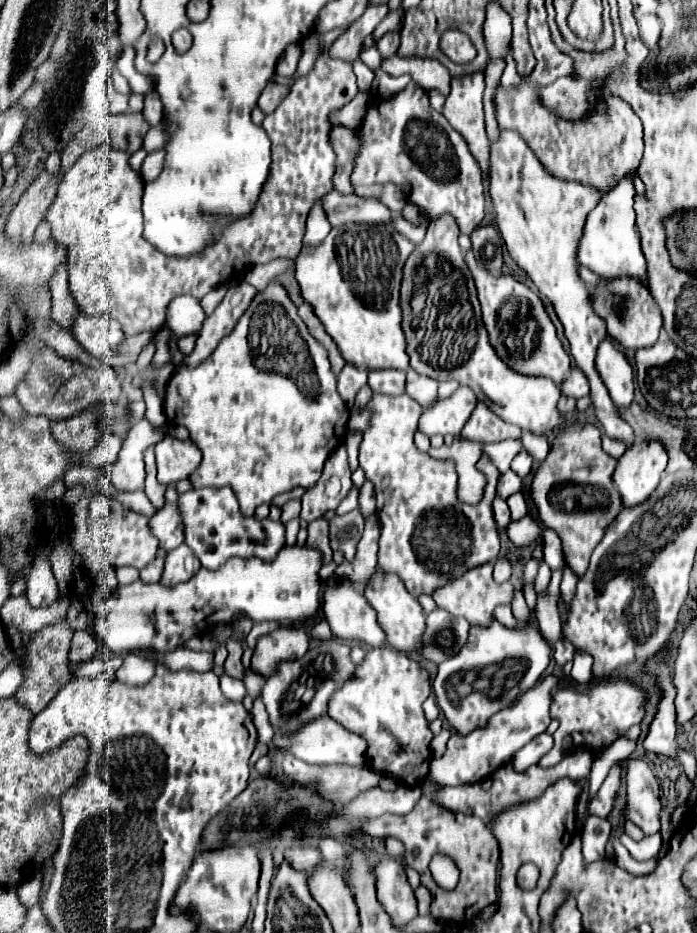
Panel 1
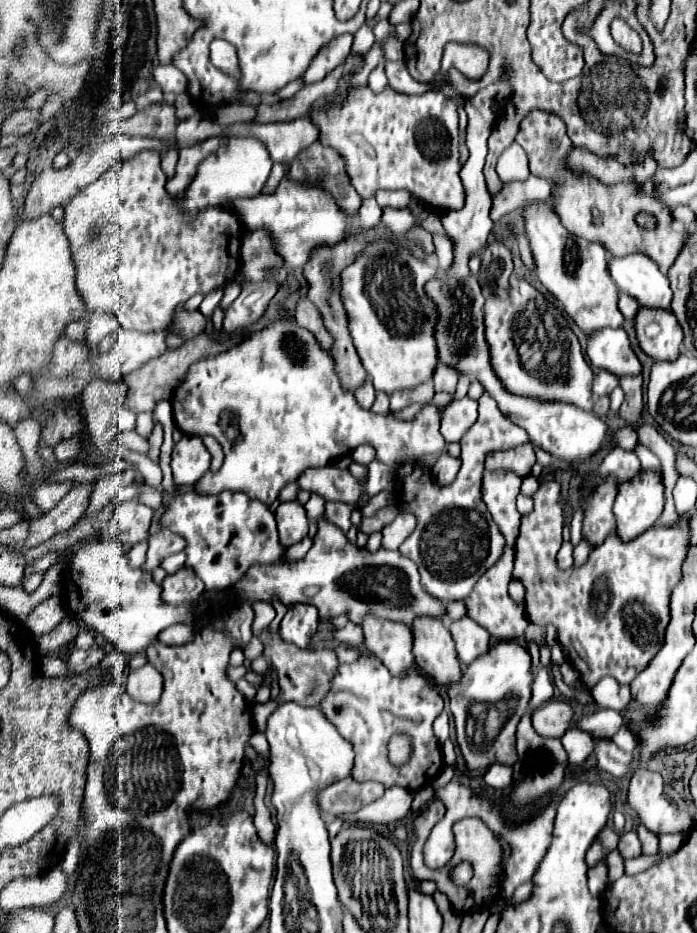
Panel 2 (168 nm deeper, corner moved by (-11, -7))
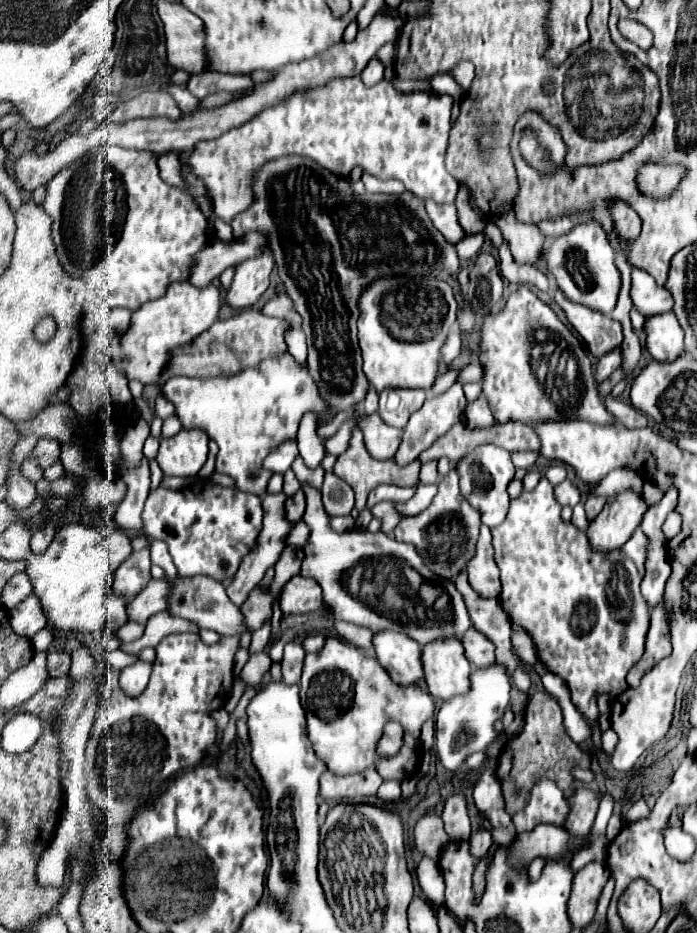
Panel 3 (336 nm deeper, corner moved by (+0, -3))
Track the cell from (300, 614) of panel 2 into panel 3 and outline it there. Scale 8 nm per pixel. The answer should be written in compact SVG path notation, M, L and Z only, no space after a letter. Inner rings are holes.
M294 576L286 582L282 596L280 596L280 610L282 616L298 616L298 614L310 614L322 608L322 590L318 582L312 578Z

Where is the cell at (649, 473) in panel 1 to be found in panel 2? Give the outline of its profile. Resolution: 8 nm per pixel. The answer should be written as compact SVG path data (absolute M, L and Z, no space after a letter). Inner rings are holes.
M641 470L635 478L619 484L617 488L617 498L615 498L615 520L617 520L617 536L623 542L629 542L649 530L657 522L657 518L663 512L663 482L661 476L655 470Z

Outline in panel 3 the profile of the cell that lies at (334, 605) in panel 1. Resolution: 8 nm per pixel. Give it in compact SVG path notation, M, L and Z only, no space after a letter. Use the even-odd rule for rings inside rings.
M380 630L372 636L376 660L398 684L418 682L422 674L420 652L422 646L398 630Z

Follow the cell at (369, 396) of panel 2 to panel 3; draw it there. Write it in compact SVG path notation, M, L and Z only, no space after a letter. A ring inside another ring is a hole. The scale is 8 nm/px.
M352 419L346 420L338 431L326 441L326 452L336 457L343 453L348 447L348 442L352 436L353 430L354 421Z

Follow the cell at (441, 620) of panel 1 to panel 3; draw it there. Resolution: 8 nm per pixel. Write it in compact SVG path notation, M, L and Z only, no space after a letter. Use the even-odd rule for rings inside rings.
M468 628L462 638L460 638L462 646L464 646L464 654L466 658L470 660L472 666L476 668L482 668L482 666L490 666L496 662L496 656L494 656L494 644L478 630L474 628Z

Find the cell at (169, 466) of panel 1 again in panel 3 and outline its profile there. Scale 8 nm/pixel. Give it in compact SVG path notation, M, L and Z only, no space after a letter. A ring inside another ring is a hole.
M180 430L172 438L160 440L158 464L164 476L194 476L204 466L208 454L208 436L202 430Z

